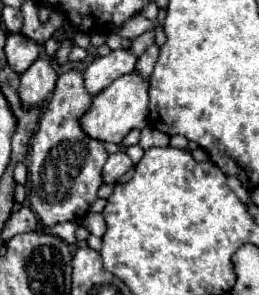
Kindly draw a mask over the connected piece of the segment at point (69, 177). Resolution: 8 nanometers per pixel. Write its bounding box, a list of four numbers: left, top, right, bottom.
[30,70,108,226]

